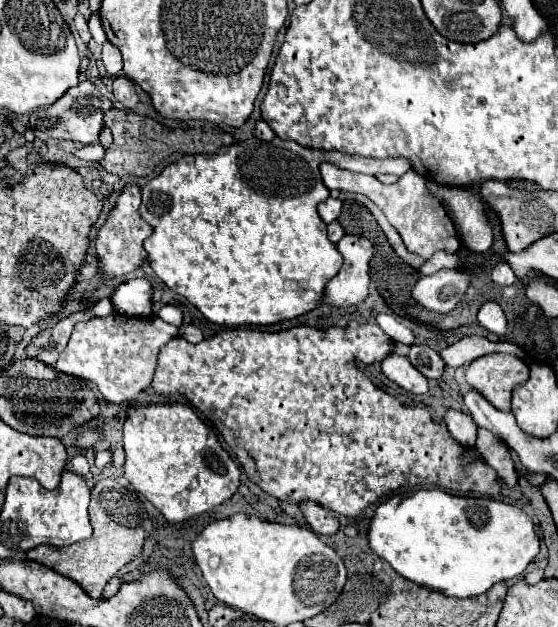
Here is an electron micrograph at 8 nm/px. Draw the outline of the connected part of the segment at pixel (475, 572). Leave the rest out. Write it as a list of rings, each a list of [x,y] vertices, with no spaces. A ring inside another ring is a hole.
[[[416,489],[408,497],[394,495],[378,505],[368,525],[370,549],[408,581],[448,597],[466,599],[486,593],[494,583],[520,577],[540,551],[532,519],[518,507],[476,497],[456,497],[440,489]]]

